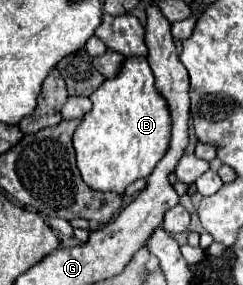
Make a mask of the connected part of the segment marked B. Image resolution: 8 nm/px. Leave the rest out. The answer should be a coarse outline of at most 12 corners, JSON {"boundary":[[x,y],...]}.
{"boundary":[[142,56],[90,96],[82,180],[124,192],[170,148],[170,108]]}

